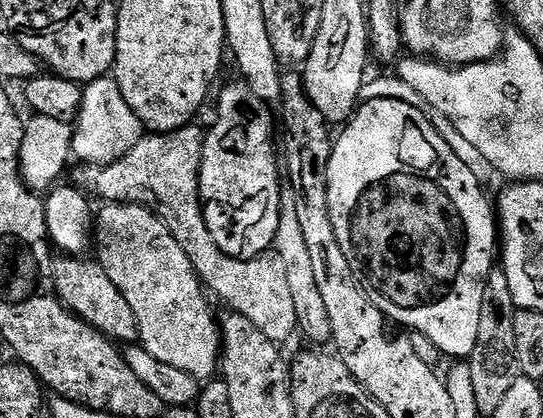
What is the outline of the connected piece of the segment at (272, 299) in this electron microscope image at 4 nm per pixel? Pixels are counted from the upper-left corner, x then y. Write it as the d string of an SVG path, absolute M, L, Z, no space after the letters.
M186 126L174 132L145 134L122 160L108 166L82 167L81 180L90 193L98 192L103 198L102 201L139 204L149 208L166 224L167 230L179 242L202 285L210 293L213 291L226 304L226 309L243 314L243 318L255 322L255 327L263 330L267 338L271 338L278 346L284 345L284 340L291 339L293 335L296 337L299 332L295 318L295 302L291 298L291 289L287 282L287 266L283 258L275 254L257 256L254 260L232 260L227 254L223 254L223 250L219 250L219 242L215 242L215 238L211 238L211 230L207 230L205 210L201 206L199 178L204 145L205 132L197 129L197 126Z

